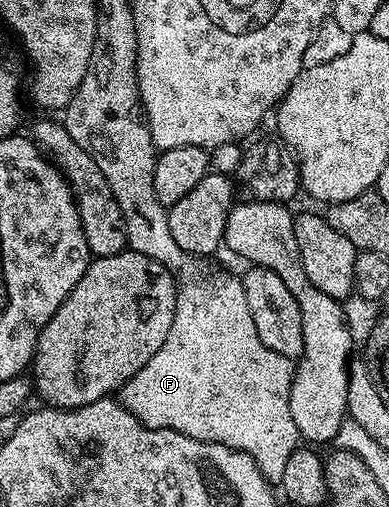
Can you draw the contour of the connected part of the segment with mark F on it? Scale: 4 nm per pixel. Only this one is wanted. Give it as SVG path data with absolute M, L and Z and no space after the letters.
M114 28L114 36L104 36L104 43L101 45L100 51L95 55L89 72L86 73L84 82L80 82L80 86L76 90L76 94L70 99L69 104L64 109L64 123L68 134L72 134L72 138L80 145L84 151L94 157L94 163L98 169L104 174L104 178L108 182L108 186L112 190L112 194L116 198L116 202L122 211L122 217L126 219L126 242L131 252L139 252L147 256L149 260L160 262L167 268L178 286L178 297L176 298L176 310L172 318L172 330L168 330L168 338L164 338L164 346L160 346L160 350L156 350L156 354L152 354L152 358L148 358L148 362L135 374L131 380L120 389L120 402L130 413L137 418L141 424L147 424L150 428L171 428L185 436L191 436L197 440L209 440L216 444L222 444L225 448L233 448L235 452L242 452L248 455L256 462L256 466L262 471L262 477L271 482L281 481L286 468L286 462L291 456L291 452L296 450L300 444L300 437L296 430L295 422L292 420L290 413L290 387L294 381L295 365L292 363L291 357L281 356L276 354L276 350L268 350L268 346L264 346L264 342L260 342L260 334L256 334L256 322L252 322L252 310L248 310L248 298L244 298L244 286L241 279L237 275L229 276L226 272L221 272L218 268L213 268L210 265L209 259L193 256L184 250L180 250L180 246L176 246L176 238L172 238L172 230L168 230L168 218L166 217L168 209L155 198L152 190L152 161L156 156L156 149L152 138L150 137L150 129L145 123L134 121L134 108L139 107L140 101L138 98L138 43L136 42L136 34L133 36L122 36L122 32L118 32L118 28Z

